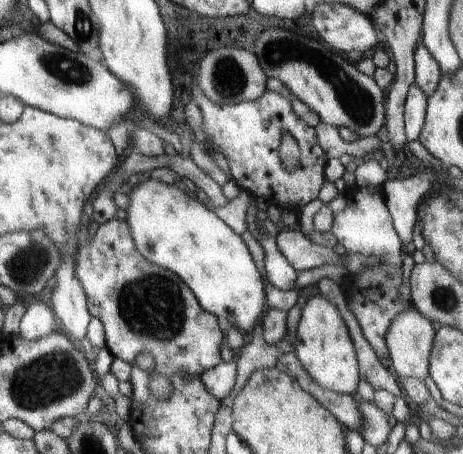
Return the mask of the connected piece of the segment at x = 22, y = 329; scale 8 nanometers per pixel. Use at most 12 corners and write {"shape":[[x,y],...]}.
{"shape":[[32,302],[19,325],[26,340],[61,327],[54,312]]}

